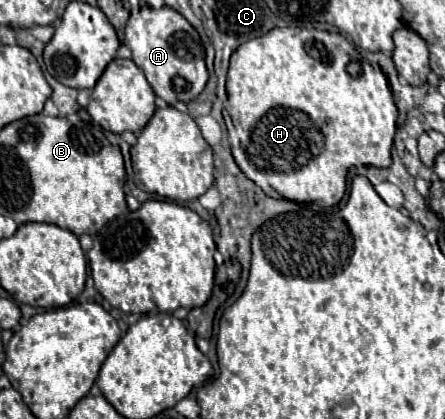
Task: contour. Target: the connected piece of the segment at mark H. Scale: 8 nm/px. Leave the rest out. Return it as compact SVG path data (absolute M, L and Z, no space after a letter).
M290 26L290 28L274 28L246 44L240 44L238 50L230 58L226 92L228 98L224 105L223 118L228 138L230 138L230 146L232 146L232 156L234 156L236 164L240 166L240 170L272 198L286 198L286 200L294 200L294 202L322 200L332 206L342 200L342 196L346 192L346 172L352 166L370 164L376 168L388 168L392 164L390 148L392 148L394 132L397 130L398 110L394 104L394 96L388 86L388 80L380 70L374 70L372 64L366 58L362 58L360 52L340 34L332 34L332 32L324 32L324 30L316 30L316 28L308 30L308 28Z

